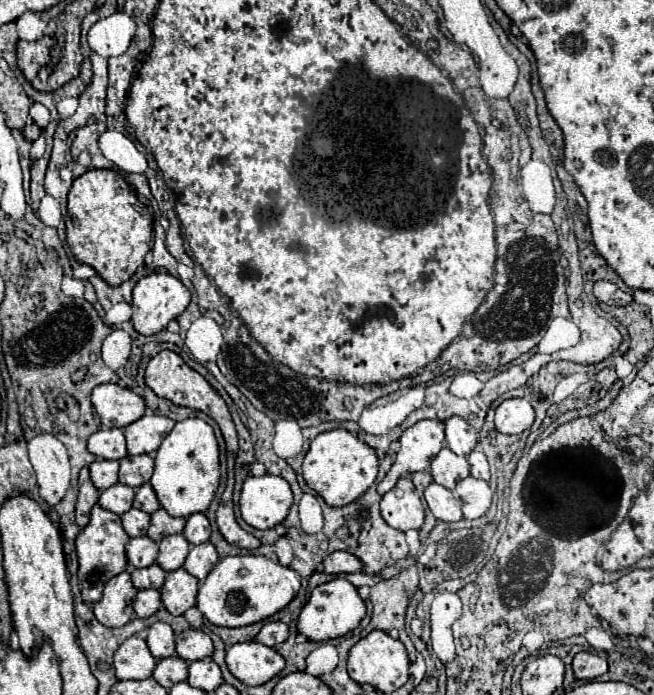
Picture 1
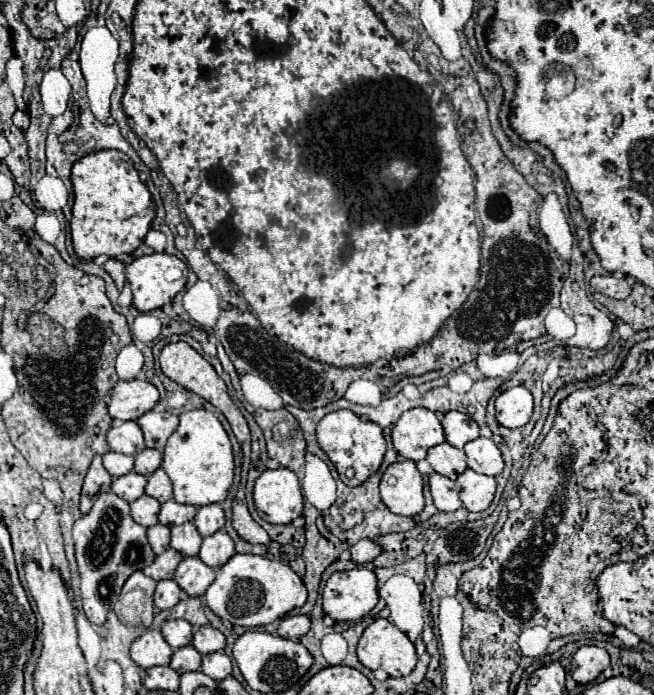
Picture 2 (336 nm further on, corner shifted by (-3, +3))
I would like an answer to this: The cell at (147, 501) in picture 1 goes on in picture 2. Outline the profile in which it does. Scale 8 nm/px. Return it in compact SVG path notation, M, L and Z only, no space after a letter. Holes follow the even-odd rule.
M158 468L156 472L152 472L148 476L148 484L146 484L144 494L156 498L160 504L172 498L172 482L170 482L168 474L162 468Z

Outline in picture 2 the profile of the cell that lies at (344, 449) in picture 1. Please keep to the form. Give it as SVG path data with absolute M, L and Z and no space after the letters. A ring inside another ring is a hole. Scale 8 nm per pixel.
M336 410L326 414L318 422L316 434L318 434L320 448L326 452L326 456L334 464L340 480L350 488L364 484L372 474L376 474L386 454L386 440L384 440L382 428L378 424L360 420L350 410Z

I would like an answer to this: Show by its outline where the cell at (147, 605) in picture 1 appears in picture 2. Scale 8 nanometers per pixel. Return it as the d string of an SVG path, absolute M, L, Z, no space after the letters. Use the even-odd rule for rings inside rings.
M162 580L158 582L156 590L154 590L154 606L158 610L166 610L178 604L182 596L182 590L178 588L178 584L174 580Z

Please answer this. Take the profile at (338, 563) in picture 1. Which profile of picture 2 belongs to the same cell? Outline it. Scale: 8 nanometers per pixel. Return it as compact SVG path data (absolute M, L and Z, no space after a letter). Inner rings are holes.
M360 540L350 548L350 560L356 564L372 562L380 554L380 546L374 540Z

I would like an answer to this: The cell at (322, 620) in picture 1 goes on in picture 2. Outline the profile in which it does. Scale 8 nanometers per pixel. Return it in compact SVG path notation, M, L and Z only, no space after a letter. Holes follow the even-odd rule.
M368 568L334 572L322 592L322 610L334 622L352 622L378 604L376 576Z

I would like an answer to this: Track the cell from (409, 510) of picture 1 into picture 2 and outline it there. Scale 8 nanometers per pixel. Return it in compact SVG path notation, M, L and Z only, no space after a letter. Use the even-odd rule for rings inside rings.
M400 460L386 468L380 482L380 498L398 516L416 516L424 510L422 476L412 460Z

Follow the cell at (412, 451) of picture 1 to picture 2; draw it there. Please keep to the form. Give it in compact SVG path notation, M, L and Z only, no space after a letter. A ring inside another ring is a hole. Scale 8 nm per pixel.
M412 408L404 412L392 428L394 450L412 462L424 460L426 452L444 440L438 416L426 408Z

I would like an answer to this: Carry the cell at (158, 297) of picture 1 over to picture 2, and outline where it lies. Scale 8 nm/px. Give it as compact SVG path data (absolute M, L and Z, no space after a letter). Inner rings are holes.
M150 254L136 258L128 268L126 268L126 280L132 288L134 294L134 306L138 312L152 312L162 308L164 304L170 304L178 292L184 290L186 280L188 280L188 268L182 260L170 254Z

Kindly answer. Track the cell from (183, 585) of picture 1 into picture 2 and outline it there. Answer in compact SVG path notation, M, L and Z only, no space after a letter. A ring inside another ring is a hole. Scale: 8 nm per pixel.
M198 556L182 558L182 562L178 564L176 574L174 574L176 584L192 598L202 596L214 578L216 578L214 570L210 566L206 566Z

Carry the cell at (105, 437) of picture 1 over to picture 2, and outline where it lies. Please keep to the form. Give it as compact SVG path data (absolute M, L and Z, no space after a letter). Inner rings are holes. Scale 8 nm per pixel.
M114 422L108 430L108 446L120 454L138 454L144 450L144 438L136 422Z

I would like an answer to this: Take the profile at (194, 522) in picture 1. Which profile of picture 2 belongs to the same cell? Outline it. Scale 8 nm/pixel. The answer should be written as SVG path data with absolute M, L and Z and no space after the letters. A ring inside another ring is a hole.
M208 504L204 508L198 508L198 514L194 518L194 526L202 536L210 536L210 534L222 530L224 522L226 522L226 518L218 504Z

